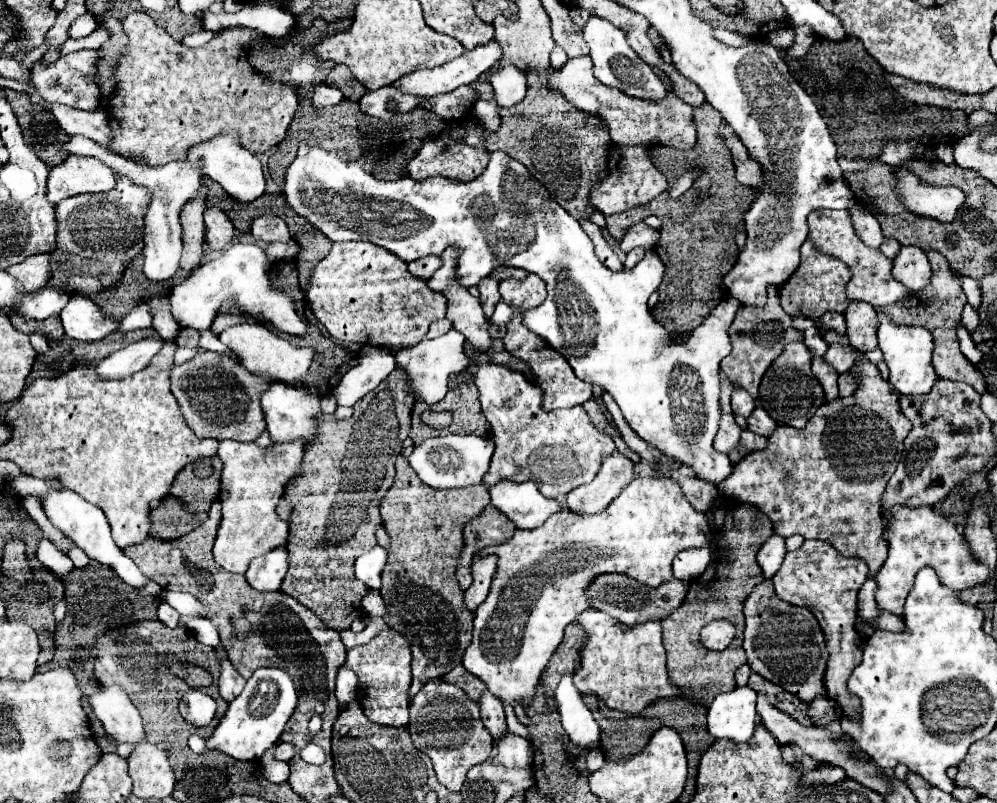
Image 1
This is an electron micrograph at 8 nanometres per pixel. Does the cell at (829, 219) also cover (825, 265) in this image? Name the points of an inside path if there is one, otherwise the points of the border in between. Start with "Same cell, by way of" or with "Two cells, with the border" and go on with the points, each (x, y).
Two cells, with the border (807, 239), (813, 244), (814, 248), (818, 249), (818, 252), (833, 256), (848, 266), (851, 278), (847, 285), (845, 285), (844, 296), (849, 301)

